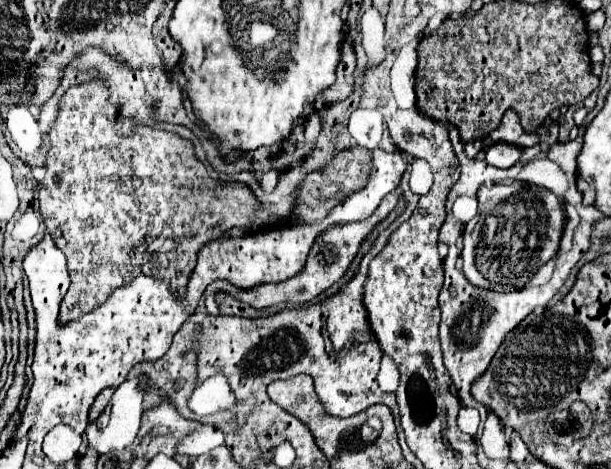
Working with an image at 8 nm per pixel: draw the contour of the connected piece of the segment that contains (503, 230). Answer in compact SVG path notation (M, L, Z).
M518 180L500 182L500 184L492 184L492 186L480 186L478 188L478 212L480 212L480 216L472 218L466 224L466 228L464 228L464 248L462 248L462 262L464 262L462 272L474 286L486 288L486 290L492 290L492 292L512 292L512 290L518 290L518 288L522 288L522 276L532 278L542 264L546 264L548 260L552 260L552 256L556 256L556 252L560 248L562 234L564 234L564 226L566 226L566 212L564 212L562 202L558 200L558 196L552 190L536 186L536 184L528 184L528 182L518 182Z

